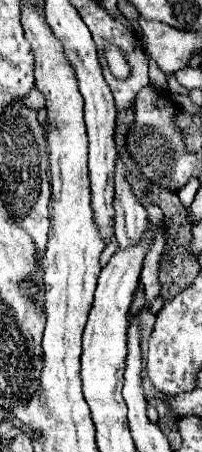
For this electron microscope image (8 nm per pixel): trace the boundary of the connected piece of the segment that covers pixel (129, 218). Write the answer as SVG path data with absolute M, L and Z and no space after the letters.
M117 155L115 165L115 195L113 195L113 209L115 209L115 237L119 247L127 247L135 243L149 225L147 213L133 193L131 185L127 183L127 171L123 155Z

